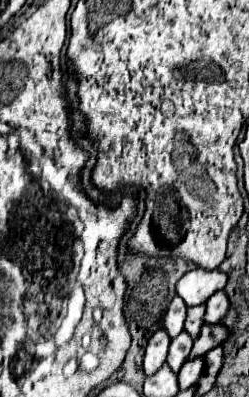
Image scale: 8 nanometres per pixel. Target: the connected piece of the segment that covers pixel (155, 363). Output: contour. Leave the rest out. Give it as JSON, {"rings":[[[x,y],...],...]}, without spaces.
{"rings":[[[161,330],[153,332],[149,342],[147,342],[145,356],[143,356],[145,376],[153,376],[165,364],[165,352],[167,350],[169,350],[169,336],[165,336],[165,332],[161,332]]]}

